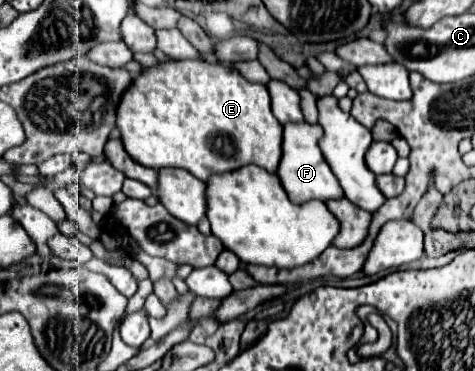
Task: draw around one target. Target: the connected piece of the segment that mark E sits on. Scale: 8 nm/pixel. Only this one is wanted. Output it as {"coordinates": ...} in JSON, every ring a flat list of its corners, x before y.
{"coordinates":[[169,60,159,62,133,80,133,86,121,96,117,110,117,128,127,154,149,168,185,168,199,180,207,182,215,172,229,172,245,164,257,164,271,174,281,160,283,126,271,112,269,92,263,84,245,80,235,68,211,64,207,60]]}

